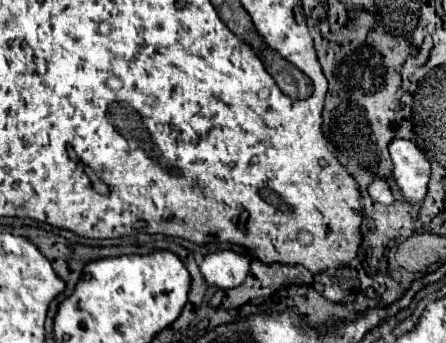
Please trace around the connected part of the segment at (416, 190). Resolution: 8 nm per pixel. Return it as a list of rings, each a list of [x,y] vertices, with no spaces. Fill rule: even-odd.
[[[394,140],[390,144],[390,156],[394,162],[394,180],[406,204],[420,204],[426,196],[426,184],[430,178],[430,162],[410,140]]]

